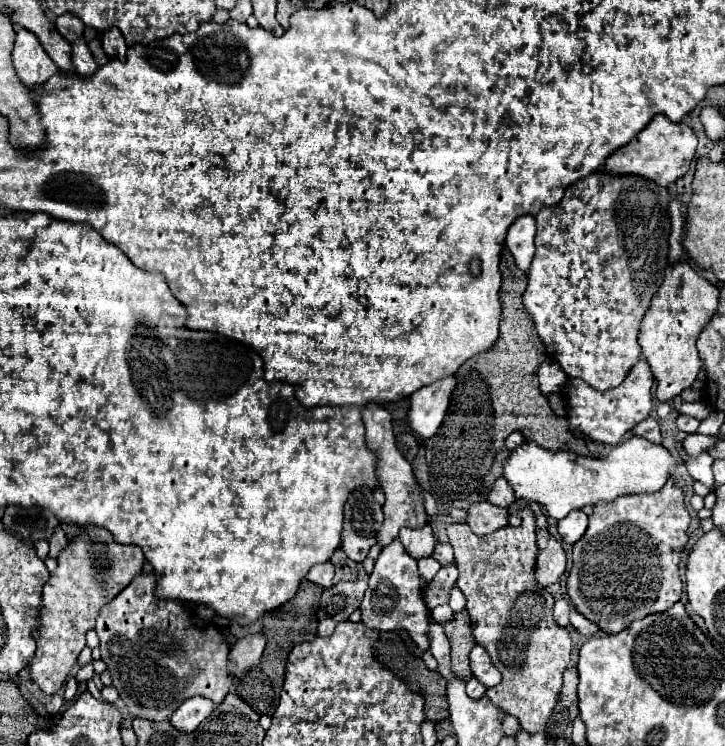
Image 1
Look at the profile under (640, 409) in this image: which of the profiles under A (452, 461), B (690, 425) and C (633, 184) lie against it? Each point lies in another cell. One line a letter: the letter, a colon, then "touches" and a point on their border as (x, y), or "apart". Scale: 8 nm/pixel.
A: touches (574, 430)
B: apart
C: touches (608, 389)

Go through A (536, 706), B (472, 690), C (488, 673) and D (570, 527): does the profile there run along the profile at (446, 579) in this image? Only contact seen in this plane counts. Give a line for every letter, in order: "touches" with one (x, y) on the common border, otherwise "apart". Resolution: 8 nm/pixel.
A: touches (457, 573)
B: apart
C: apart
D: apart

